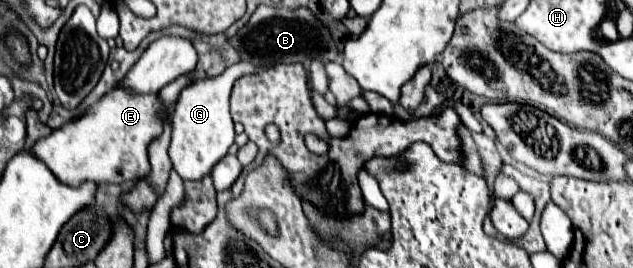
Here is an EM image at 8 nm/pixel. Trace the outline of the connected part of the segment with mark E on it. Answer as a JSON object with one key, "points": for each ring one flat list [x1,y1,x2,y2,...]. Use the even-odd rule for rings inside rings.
{"points":[[111,90,95,106,91,106,81,118,63,124,47,138,41,138,31,154,39,158,49,170,67,186,81,186,83,182,123,184,141,180,149,174,147,144,163,132,157,118,157,96,127,94,125,90]]}

